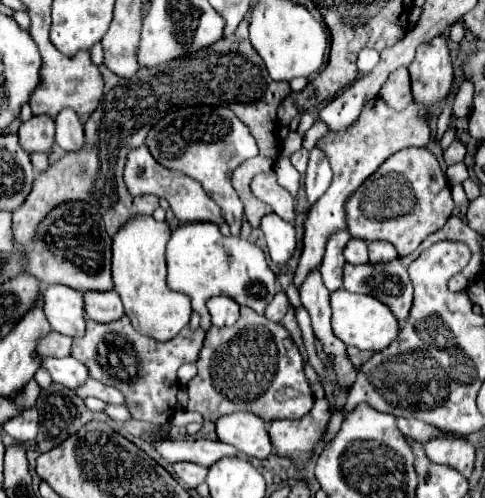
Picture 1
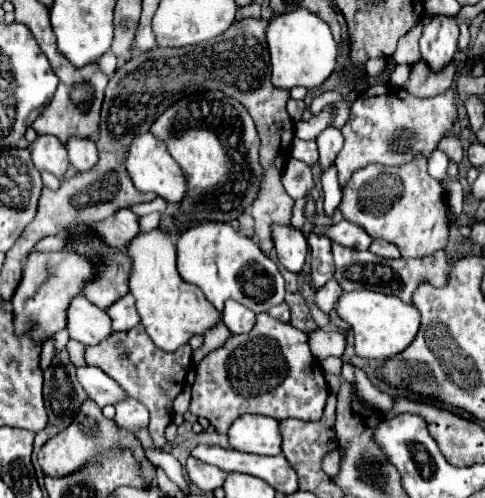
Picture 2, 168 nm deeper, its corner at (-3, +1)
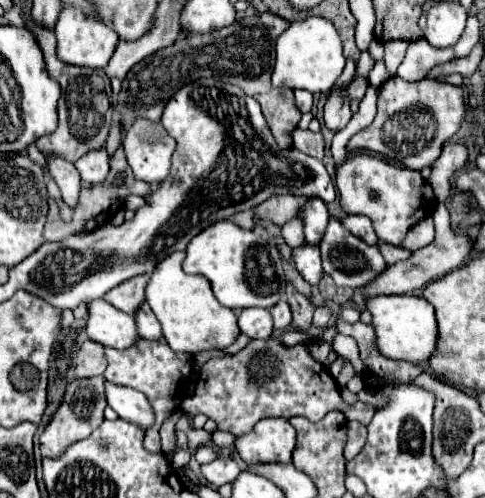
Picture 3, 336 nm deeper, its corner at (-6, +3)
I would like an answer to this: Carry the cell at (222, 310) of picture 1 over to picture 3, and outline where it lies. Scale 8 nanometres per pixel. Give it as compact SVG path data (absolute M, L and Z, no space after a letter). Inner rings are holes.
M248 307L238 315L238 327L250 339L266 339L272 335L272 317L268 309Z

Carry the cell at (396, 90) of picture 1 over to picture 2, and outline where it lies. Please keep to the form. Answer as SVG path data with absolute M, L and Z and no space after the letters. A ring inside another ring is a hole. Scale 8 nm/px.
M419 61L417 65L413 65L411 77L403 85L403 89L413 93L415 97L435 97L453 85L455 73L457 73L455 63L449 63L439 73L435 73L425 61Z

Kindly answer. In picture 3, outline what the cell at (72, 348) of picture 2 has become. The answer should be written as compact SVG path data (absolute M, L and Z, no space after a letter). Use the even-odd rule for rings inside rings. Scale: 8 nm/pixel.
M84 341L76 357L76 375L78 377L96 377L106 369L104 347L94 341Z

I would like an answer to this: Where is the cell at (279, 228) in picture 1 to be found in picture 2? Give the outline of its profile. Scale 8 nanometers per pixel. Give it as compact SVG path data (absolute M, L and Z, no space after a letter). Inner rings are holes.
M273 225L273 241L279 263L293 273L299 273L305 265L307 239L299 229L291 225Z

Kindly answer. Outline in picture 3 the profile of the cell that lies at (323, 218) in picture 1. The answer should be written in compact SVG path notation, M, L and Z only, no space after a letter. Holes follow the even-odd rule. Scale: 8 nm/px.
M392 77L380 85L374 121L348 141L348 151L366 149L386 159L396 159L396 163L404 167L422 169L440 157L442 145L460 129L464 119L466 105L462 87L430 79L408 83L400 77Z

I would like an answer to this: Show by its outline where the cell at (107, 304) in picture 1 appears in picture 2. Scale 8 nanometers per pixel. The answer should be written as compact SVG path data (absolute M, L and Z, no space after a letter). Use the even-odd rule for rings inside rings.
M131 293L119 299L115 305L111 305L111 309L107 309L107 315L113 319L113 331L133 329L141 321L135 309L135 297Z

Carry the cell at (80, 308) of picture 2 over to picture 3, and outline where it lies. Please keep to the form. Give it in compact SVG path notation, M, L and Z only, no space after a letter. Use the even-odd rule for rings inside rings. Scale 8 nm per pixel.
M104 299L88 303L86 335L88 339L102 343L104 347L116 347L116 349L126 349L134 345L138 339L134 317L118 311Z

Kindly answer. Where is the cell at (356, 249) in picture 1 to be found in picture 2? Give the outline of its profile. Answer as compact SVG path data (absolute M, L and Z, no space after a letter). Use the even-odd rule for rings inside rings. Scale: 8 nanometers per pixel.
M345 219L339 223L331 223L331 225L317 225L313 231L327 235L331 241L339 241L341 245L347 245L351 249L369 249L373 241L363 227L349 223Z

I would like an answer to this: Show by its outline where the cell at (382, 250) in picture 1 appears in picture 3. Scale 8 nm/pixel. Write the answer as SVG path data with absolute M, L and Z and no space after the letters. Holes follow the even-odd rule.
M378 243L378 249L382 251L382 257L386 259L388 265L394 265L398 261L404 261L410 257L410 251L404 249L404 247L394 247L394 245L388 245L388 243Z

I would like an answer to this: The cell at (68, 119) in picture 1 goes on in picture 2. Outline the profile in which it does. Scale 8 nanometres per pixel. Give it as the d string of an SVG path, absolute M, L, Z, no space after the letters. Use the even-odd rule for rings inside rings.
M75 137L75 139L67 141L65 147L67 147L67 151L69 151L69 161L71 161L71 165L73 165L79 173L89 171L89 169L99 161L99 157L97 157L97 147L95 147L95 143L93 143L91 139L79 139L79 137Z

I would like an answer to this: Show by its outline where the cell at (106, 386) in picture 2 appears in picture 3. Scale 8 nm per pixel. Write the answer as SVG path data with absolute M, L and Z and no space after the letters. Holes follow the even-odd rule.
M106 381L106 399L122 419L136 423L142 429L148 429L154 423L154 411L142 393Z

